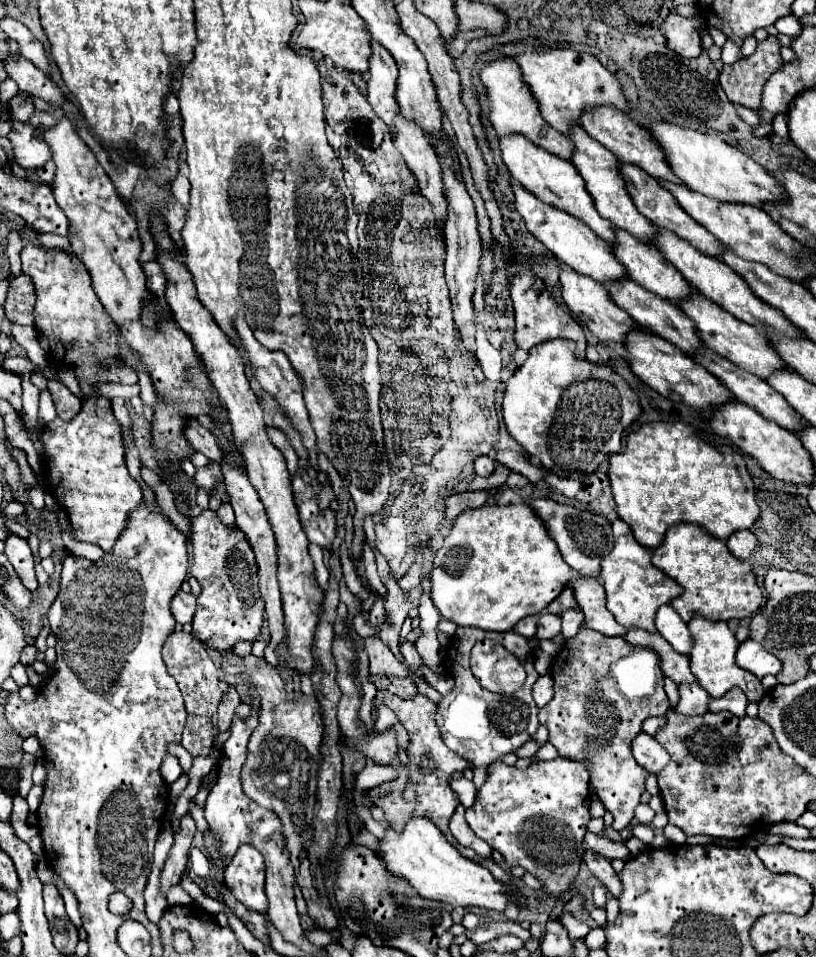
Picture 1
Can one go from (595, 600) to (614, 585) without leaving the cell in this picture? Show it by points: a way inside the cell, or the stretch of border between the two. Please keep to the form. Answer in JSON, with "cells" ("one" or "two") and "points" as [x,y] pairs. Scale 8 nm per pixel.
{"cells":"two","points":[[599,578],[606,592],[606,605],[609,612],[613,614],[615,620],[621,626],[625,626],[628,629]]}

